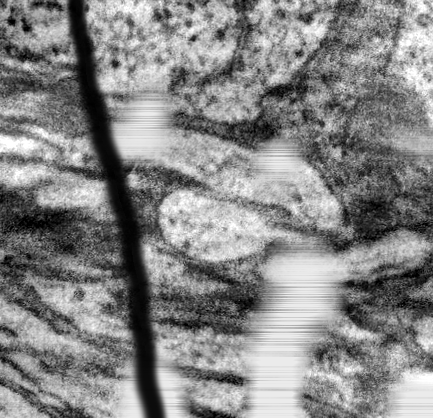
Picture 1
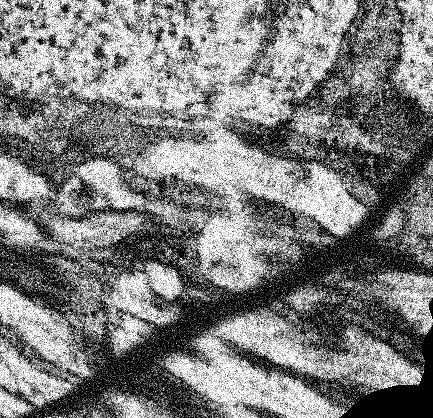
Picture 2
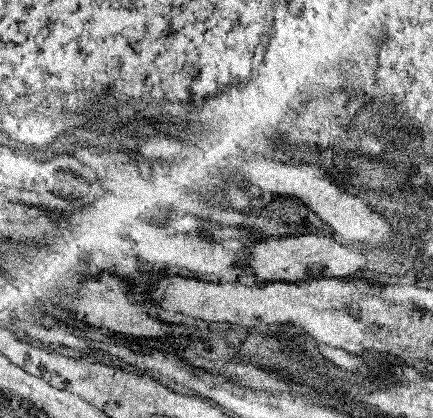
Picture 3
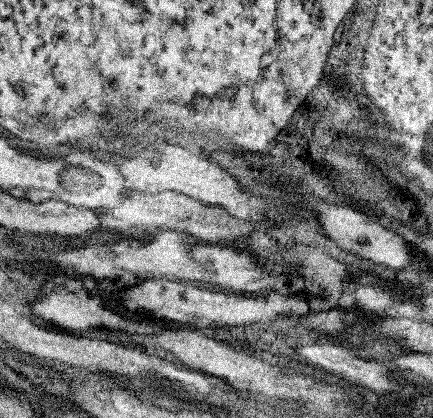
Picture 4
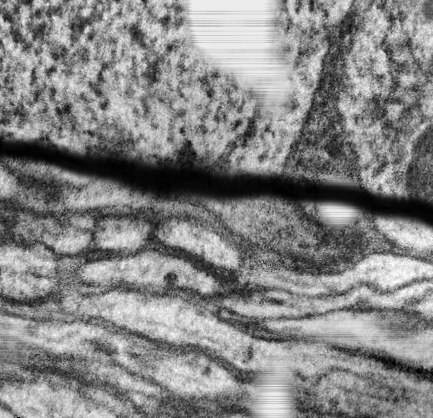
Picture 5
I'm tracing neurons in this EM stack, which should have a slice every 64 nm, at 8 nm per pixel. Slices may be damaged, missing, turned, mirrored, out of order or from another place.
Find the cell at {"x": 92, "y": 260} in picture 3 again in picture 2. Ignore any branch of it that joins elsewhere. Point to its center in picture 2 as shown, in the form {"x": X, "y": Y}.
{"x": 132, "y": 293}

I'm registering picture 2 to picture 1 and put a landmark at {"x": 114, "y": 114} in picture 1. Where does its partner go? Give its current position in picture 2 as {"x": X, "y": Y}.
{"x": 149, "y": 129}

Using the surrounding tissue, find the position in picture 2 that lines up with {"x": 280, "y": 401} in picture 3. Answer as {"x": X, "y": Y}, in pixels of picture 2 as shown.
{"x": 261, "y": 379}

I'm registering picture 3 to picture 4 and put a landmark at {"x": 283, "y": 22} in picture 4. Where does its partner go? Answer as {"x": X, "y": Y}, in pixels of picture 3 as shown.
{"x": 277, "y": 27}

